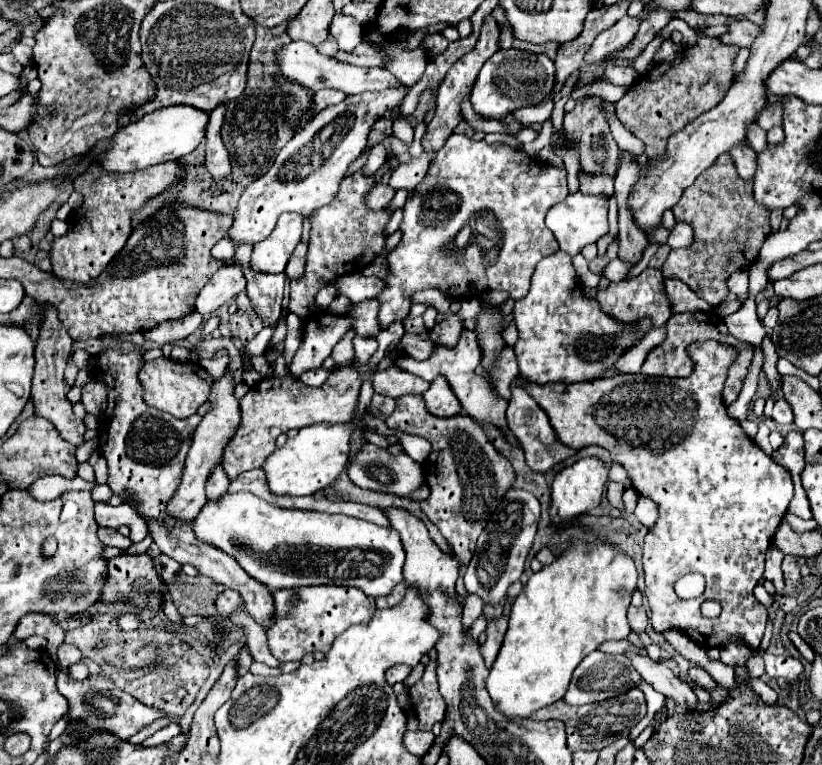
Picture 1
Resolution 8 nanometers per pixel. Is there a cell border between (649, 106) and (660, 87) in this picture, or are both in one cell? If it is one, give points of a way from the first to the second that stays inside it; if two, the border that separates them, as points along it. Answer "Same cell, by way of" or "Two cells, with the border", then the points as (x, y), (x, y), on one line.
Same cell, by way of (650, 96)

